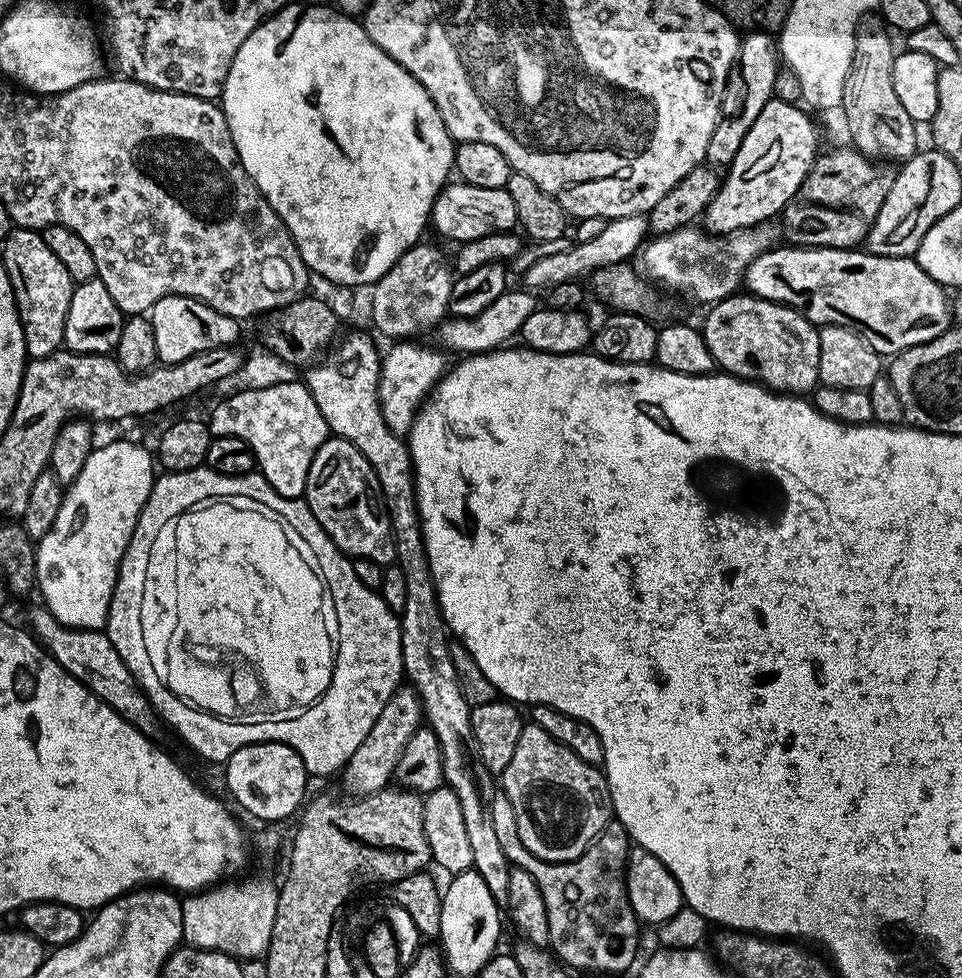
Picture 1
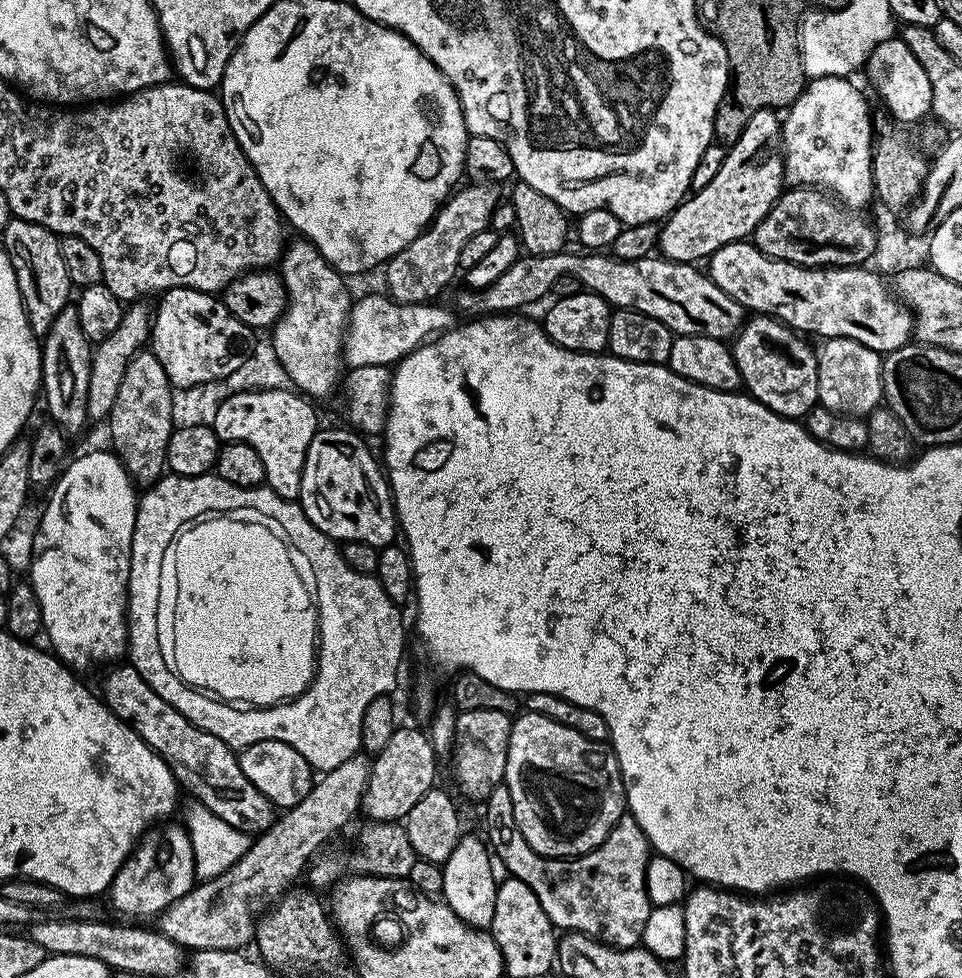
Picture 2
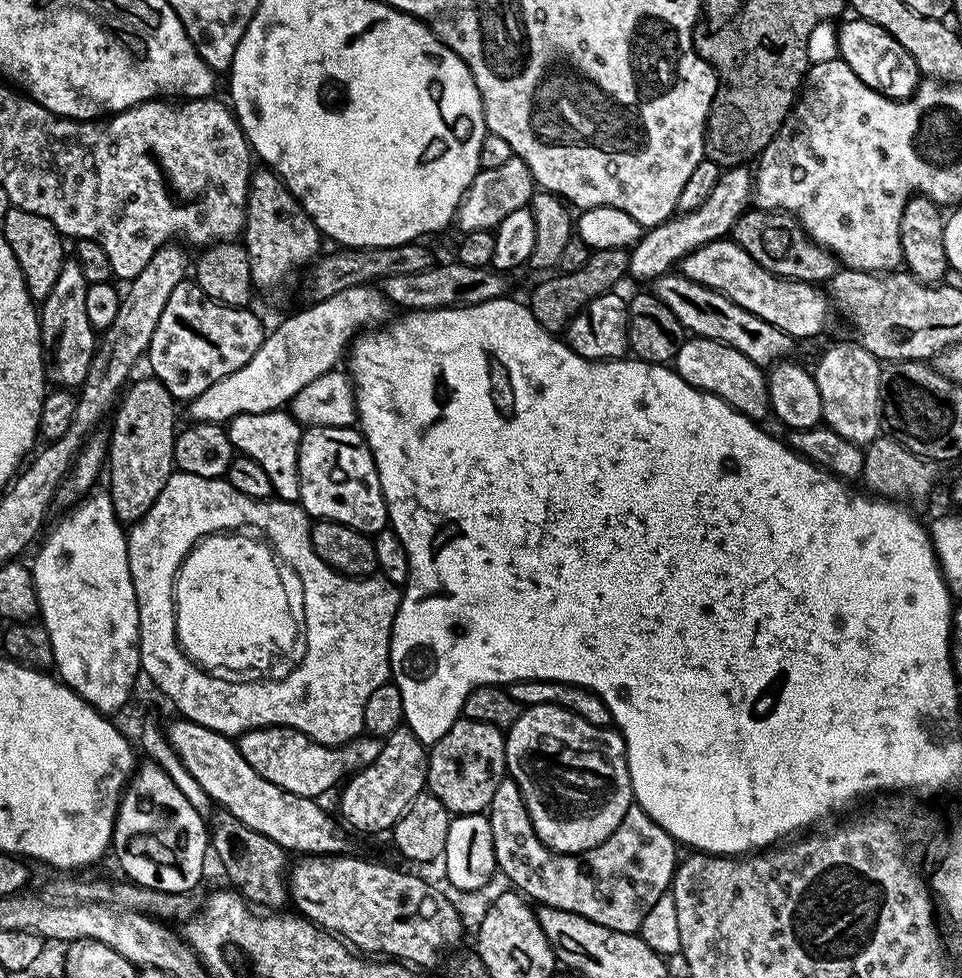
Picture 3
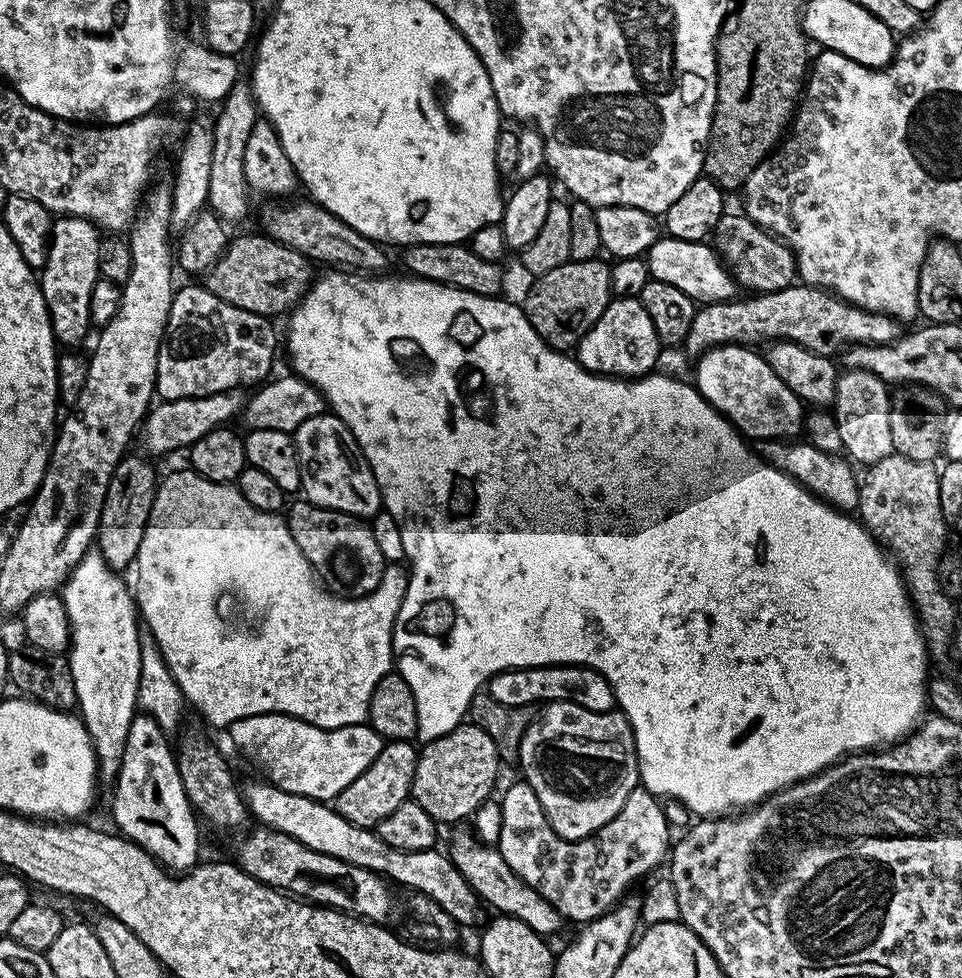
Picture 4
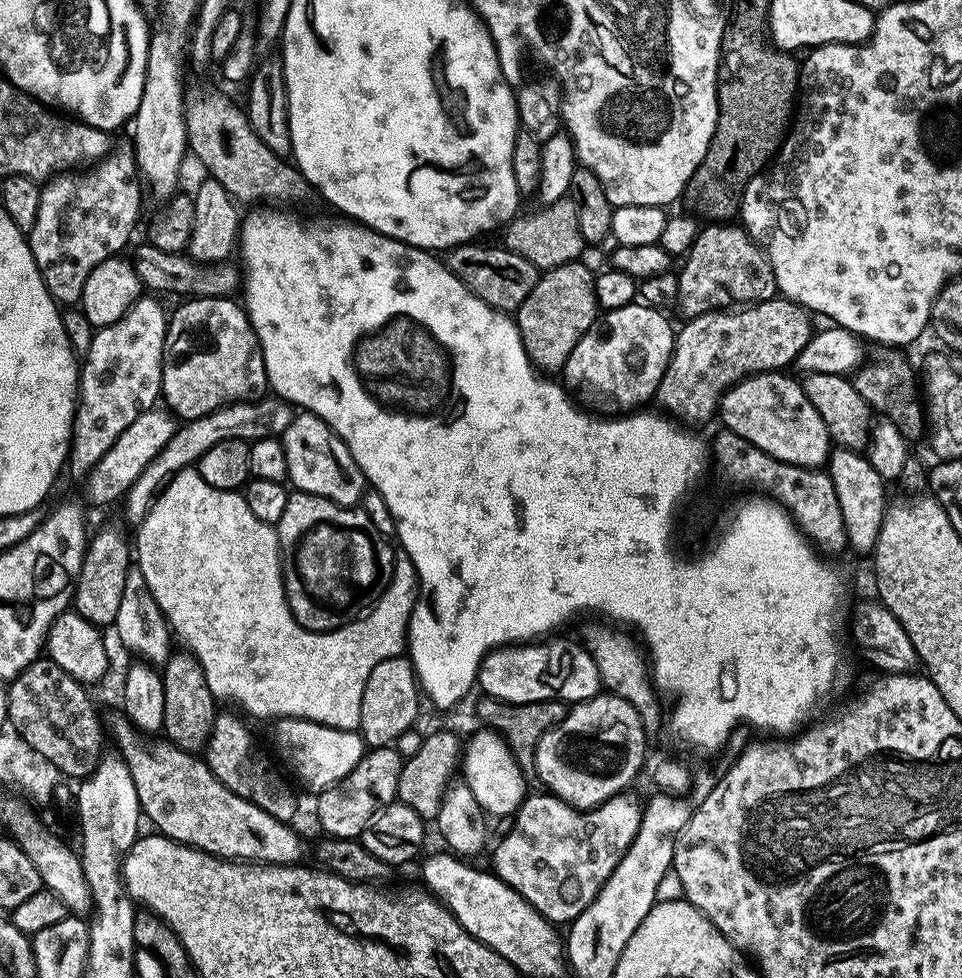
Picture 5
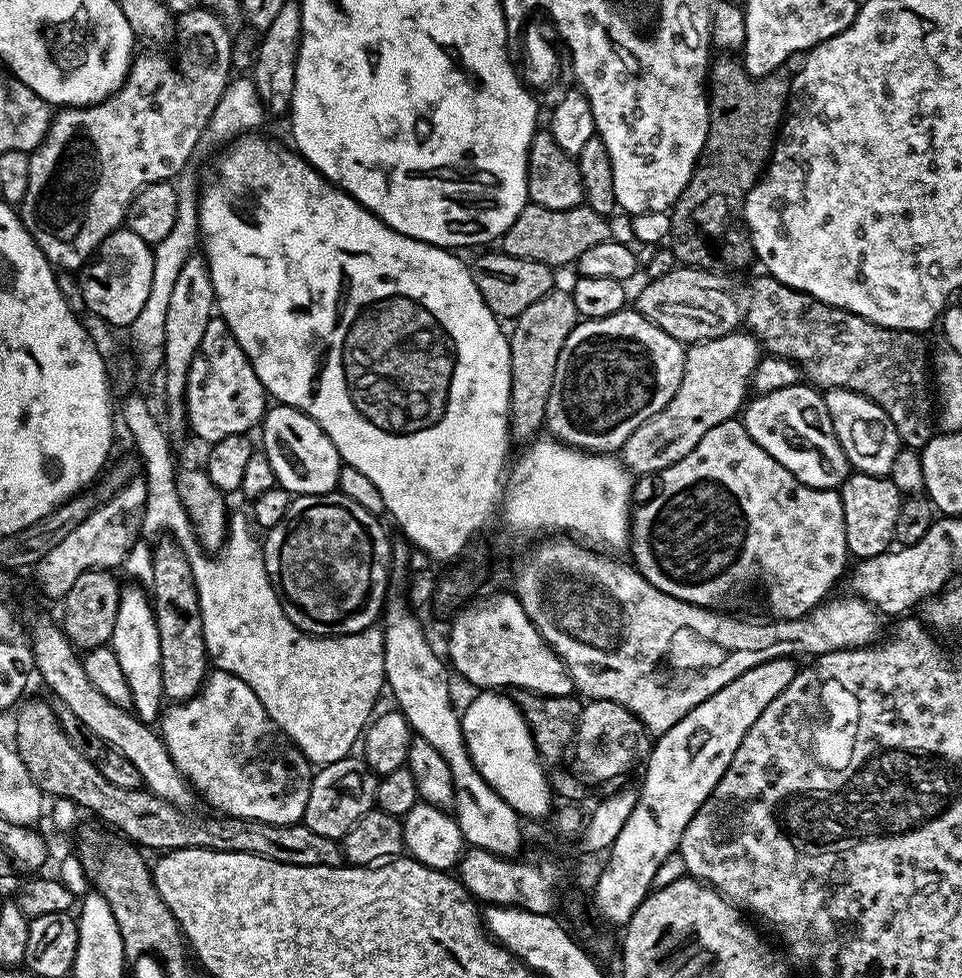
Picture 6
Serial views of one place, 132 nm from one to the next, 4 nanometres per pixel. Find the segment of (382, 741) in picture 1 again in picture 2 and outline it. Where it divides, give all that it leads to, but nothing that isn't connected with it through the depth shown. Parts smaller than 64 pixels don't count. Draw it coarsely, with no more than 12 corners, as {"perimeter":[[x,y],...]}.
{"perimeter":[[364,754],[323,773],[246,854],[158,916],[185,950],[244,950],[361,811]]}

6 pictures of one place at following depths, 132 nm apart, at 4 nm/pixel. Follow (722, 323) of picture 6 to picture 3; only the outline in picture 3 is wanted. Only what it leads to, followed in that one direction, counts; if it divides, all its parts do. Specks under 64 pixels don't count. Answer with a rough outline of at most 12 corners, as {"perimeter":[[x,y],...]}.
{"perimeter":[[753,207],[730,236],[762,270],[820,286],[836,257],[789,212]]}

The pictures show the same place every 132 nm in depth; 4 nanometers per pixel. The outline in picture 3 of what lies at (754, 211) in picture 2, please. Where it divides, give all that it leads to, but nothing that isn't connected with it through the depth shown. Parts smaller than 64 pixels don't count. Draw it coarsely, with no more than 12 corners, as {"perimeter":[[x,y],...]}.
{"perimeter":[[721,171],[698,210],[647,229],[628,276],[654,282],[725,239],[749,211],[754,176]]}

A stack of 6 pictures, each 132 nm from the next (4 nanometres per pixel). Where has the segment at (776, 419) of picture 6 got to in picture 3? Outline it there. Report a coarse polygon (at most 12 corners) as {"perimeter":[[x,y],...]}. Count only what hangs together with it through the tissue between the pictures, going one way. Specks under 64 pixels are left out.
{"perimeter":[[685,339],[674,371],[757,422],[763,367],[717,340]]}

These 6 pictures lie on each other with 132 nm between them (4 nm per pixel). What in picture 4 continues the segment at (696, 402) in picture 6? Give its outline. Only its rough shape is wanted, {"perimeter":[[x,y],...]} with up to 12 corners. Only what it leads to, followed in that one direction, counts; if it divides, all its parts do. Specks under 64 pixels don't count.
{"perimeter":[[797,282],[696,309],[683,351],[788,340],[835,357],[897,321]]}

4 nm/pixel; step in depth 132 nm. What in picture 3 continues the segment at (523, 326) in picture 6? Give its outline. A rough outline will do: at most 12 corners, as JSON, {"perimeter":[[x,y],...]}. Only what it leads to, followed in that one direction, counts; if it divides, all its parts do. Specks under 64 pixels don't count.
{"perimeter":[[598,248],[586,266],[552,274],[530,307],[560,334],[628,276],[627,248]]}

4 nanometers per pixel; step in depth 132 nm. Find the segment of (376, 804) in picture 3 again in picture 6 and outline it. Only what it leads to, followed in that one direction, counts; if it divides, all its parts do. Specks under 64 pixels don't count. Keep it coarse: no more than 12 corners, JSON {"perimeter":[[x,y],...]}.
{"perimeter":[[349,754],[317,767],[303,823],[344,835],[376,807],[378,776]]}

